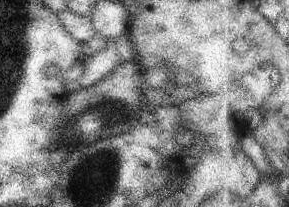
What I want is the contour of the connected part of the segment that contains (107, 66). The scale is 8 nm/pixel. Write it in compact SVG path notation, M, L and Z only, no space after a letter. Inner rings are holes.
M107 39L105 49L84 59L84 75L81 78L83 88L101 86L105 78L111 75L123 61L117 51L117 40Z

